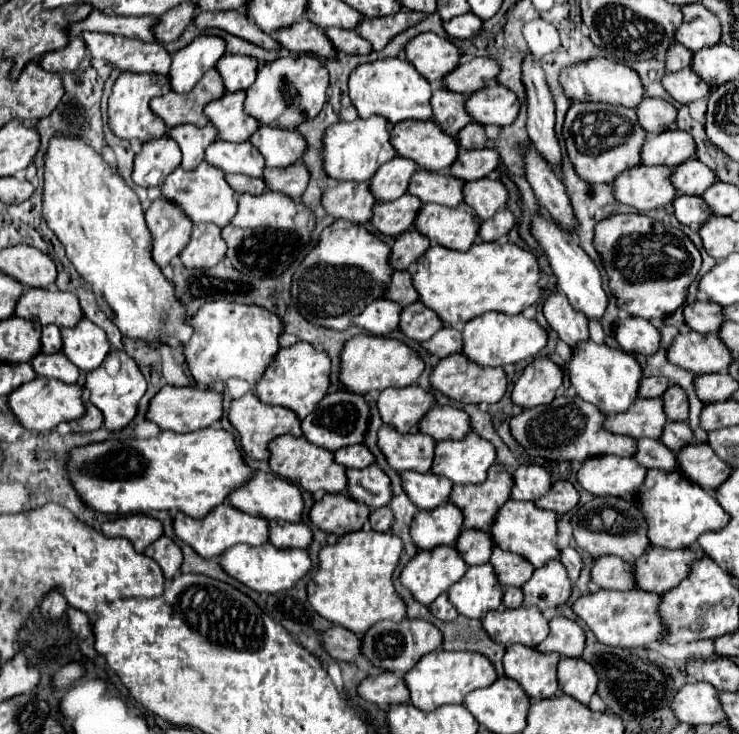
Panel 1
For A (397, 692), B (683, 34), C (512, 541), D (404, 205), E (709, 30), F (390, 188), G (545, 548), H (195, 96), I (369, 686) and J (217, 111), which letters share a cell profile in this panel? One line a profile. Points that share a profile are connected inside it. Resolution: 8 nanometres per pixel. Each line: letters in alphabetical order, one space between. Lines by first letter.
A I
B E
C G
D
F
H
J

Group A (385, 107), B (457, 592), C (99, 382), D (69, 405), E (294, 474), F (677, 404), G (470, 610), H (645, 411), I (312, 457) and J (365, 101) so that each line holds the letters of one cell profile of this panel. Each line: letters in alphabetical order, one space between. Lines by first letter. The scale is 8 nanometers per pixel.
A J
B G
C
D
E I
F
H

